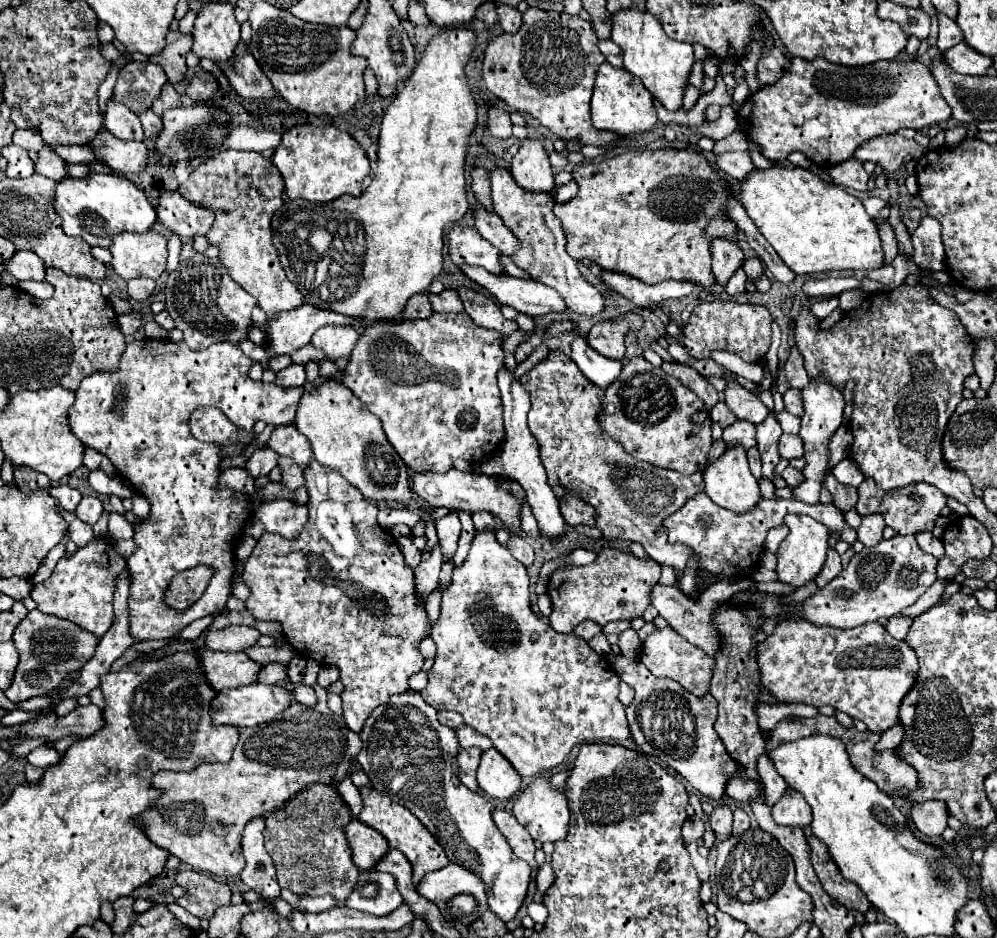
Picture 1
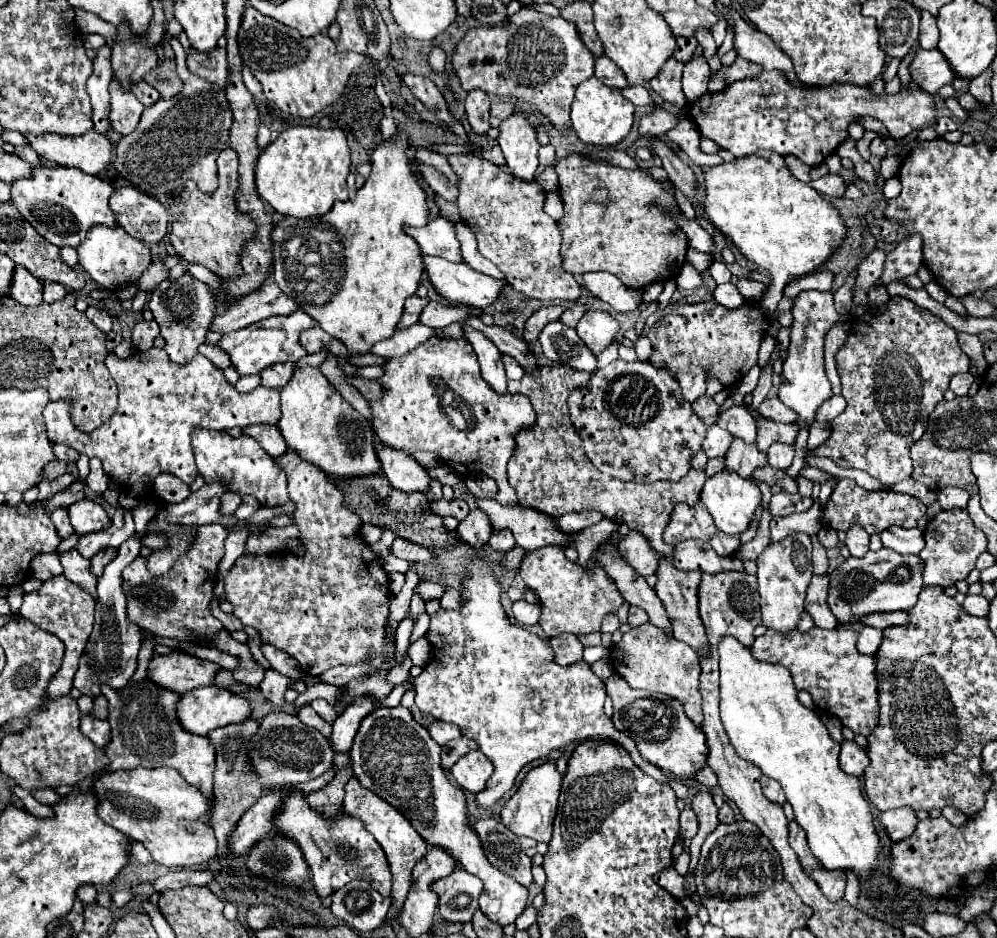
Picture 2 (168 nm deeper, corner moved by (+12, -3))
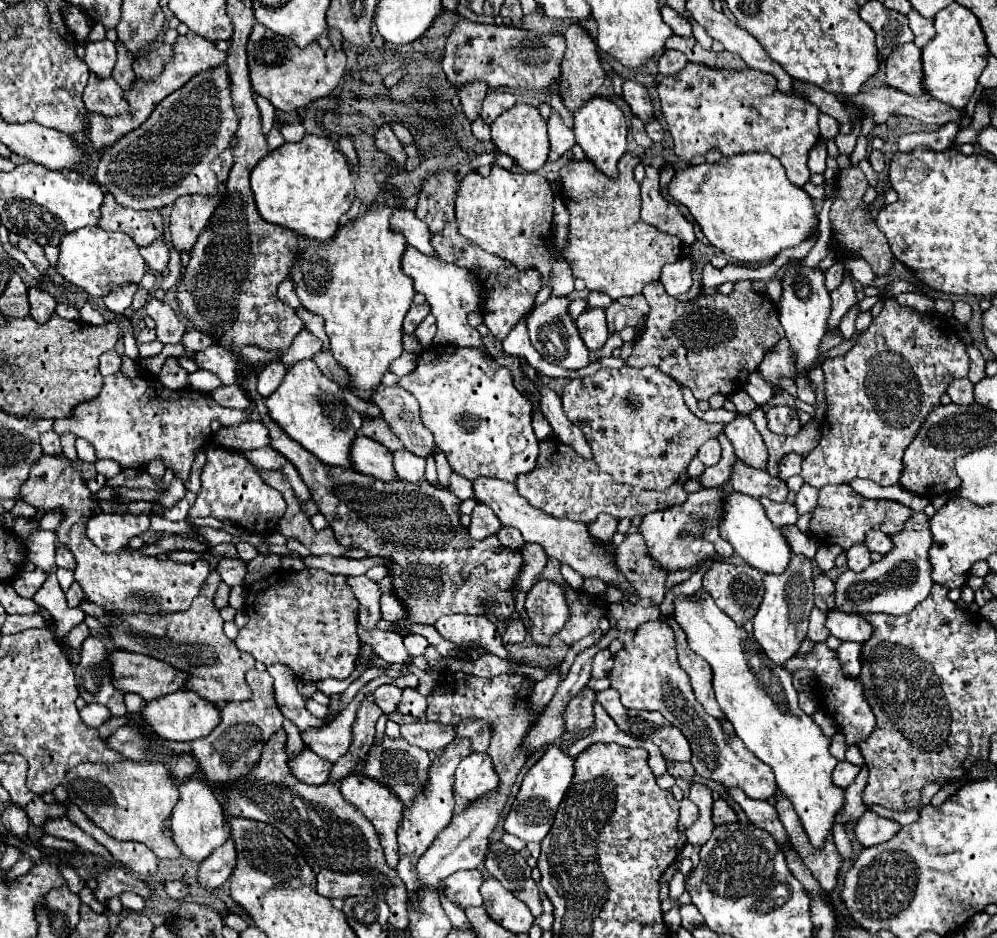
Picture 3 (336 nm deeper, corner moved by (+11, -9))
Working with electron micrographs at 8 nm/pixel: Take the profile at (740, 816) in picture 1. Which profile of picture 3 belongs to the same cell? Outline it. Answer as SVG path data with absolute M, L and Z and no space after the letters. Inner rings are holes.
M715 800L713 804L713 824L727 824L727 822L735 822L737 814L733 812L733 808L723 800Z

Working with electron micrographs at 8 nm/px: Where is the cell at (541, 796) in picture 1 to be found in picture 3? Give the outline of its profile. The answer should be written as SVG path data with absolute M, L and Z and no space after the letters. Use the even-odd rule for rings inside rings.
M551 746L545 750L545 754L529 768L529 772L523 778L519 794L515 796L515 802L505 818L505 824L503 824L505 832L521 838L523 842L541 842L545 838L545 834L553 826L555 812L571 784L571 778L575 772L573 762L575 760L557 746Z

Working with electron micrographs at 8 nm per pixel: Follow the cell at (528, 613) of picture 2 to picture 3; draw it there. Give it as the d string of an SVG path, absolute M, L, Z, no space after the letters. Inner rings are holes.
M517 618L517 620L513 620L507 628L505 628L505 632L503 632L503 646L507 646L507 644L521 644L523 640L525 640L525 636L527 636L527 630L525 630L525 626L523 626L523 620L521 618Z

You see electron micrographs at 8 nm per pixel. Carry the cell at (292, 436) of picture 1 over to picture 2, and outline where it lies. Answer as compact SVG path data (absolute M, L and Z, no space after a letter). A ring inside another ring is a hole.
M260 424L260 426L252 426L252 428L244 428L244 434L254 436L254 438L260 442L260 446L262 446L272 458L280 458L280 456L284 456L286 450L288 450L288 446L284 444L284 438L280 436L280 430L278 430L278 428Z

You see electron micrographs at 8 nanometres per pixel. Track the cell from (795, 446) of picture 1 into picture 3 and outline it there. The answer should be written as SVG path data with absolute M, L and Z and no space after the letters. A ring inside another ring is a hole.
M787 454L779 462L779 478L787 480L789 476L795 476L801 472L801 462L803 458L799 454Z

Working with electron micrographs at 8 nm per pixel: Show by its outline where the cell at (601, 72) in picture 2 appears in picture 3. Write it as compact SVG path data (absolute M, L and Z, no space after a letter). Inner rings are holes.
M625 80L623 98L631 106L631 110L637 118L641 118L643 122L649 122L653 118L653 104L651 104L651 96L645 90L645 86L641 86L635 80Z

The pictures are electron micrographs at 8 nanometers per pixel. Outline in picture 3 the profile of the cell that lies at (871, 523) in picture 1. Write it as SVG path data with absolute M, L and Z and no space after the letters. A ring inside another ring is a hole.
M865 544L851 546L845 554L847 554L847 566L849 566L849 570L853 570L853 572L861 572L861 570L865 570L865 568L871 564L869 550L865 550Z

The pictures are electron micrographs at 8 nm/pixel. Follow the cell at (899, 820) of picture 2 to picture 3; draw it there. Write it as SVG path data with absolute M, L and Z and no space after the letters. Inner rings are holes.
M863 812L863 816L855 822L855 838L861 846L873 846L887 842L893 832L897 832L901 826L893 820L881 818L875 812Z

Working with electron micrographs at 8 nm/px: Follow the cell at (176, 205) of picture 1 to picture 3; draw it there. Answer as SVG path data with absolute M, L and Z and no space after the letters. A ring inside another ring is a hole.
M105 194L105 200L101 204L101 218L97 222L99 228L105 230L119 230L129 236L133 236L137 246L147 246L155 238L163 234L163 218L155 210L129 210L115 202L113 194Z

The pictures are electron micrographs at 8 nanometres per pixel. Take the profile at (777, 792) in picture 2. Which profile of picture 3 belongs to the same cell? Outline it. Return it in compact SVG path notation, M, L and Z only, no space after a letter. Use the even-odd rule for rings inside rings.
M667 620L645 622L637 628L635 638L615 654L615 664L609 674L611 688L621 696L621 704L633 710L659 710L673 726L677 726L691 744L691 764L703 778L715 780L725 788L741 788L749 798L767 800L775 794L775 776L769 766L755 758L741 738L727 734L721 724L701 710L689 686L687 672L679 666L675 652L675 634Z

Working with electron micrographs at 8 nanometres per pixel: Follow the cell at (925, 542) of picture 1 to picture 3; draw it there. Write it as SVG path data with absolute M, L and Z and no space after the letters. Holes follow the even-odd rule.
M871 530L867 536L865 536L865 546L871 550L871 552L879 552L879 554L887 554L893 546L891 538L887 534L881 534L881 530Z

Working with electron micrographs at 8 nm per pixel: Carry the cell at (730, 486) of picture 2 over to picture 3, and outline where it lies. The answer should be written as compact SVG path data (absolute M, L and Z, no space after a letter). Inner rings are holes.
M729 490L725 496L725 514L721 522L721 538L727 540L735 554L749 566L761 570L763 574L783 574L791 560L791 548L783 538L781 530L767 518L765 508L753 496Z

